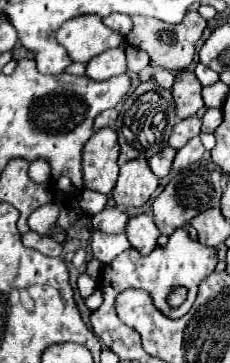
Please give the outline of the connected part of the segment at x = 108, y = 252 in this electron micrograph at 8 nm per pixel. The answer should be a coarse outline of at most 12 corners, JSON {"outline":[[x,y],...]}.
{"outline":[[90,231],[92,255],[110,263],[130,249],[126,233]]}

